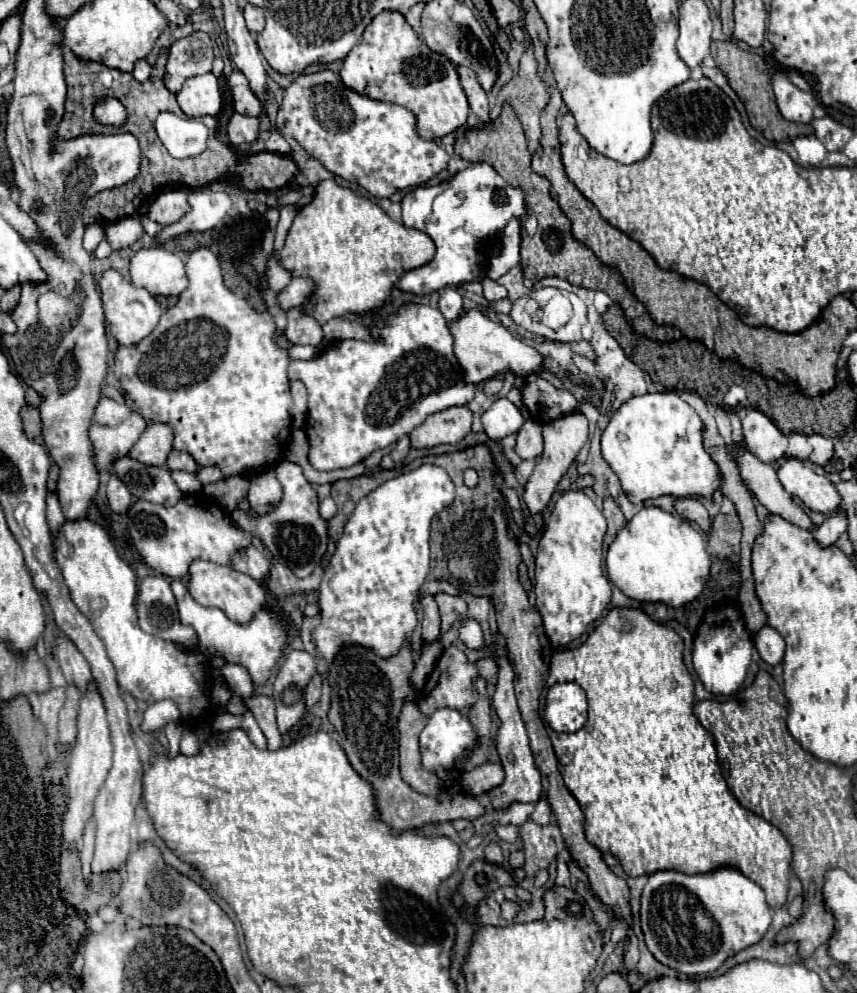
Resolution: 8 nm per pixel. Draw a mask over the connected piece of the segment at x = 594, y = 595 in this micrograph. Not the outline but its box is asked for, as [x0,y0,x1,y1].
[535,491,611,647]

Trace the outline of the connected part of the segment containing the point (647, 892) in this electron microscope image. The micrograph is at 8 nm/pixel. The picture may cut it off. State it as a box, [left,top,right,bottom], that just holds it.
[641,867,772,977]

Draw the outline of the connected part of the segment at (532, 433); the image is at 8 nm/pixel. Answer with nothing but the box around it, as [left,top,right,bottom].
[515,419,543,459]

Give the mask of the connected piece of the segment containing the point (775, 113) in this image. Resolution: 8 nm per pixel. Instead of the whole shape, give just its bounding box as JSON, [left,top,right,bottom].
[713,43,799,141]

